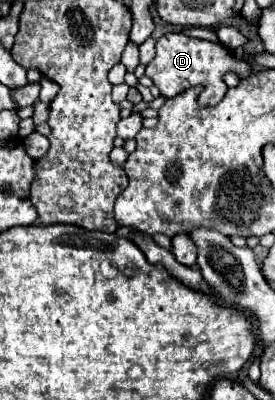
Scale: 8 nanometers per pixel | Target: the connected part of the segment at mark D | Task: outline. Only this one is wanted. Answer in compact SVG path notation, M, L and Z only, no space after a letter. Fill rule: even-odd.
M166 33L164 37L160 37L156 43L156 57L146 65L146 75L154 81L154 85L160 89L164 97L176 97L190 87L202 85L204 89L198 96L200 99L197 99L200 106L214 106L224 98L228 87L223 77L230 71L244 79L252 73L252 65L244 59L236 59L236 55L230 49L216 41L192 39L182 33Z

